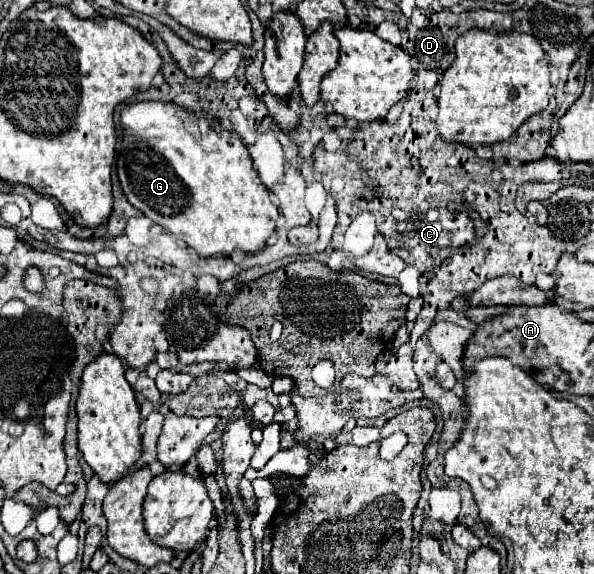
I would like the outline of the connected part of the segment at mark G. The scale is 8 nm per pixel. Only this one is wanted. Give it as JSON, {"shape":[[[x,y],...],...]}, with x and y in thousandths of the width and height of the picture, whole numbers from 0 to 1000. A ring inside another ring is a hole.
{"shape":[[[226,178],[205,188],[205,251],[195,275],[195,300],[215,352],[239,366],[256,387],[310,418],[333,446],[384,446],[404,432],[418,443],[444,432],[471,376],[451,328],[434,314],[407,240],[384,226],[364,226],[364,209],[330,199],[293,178]]]}

